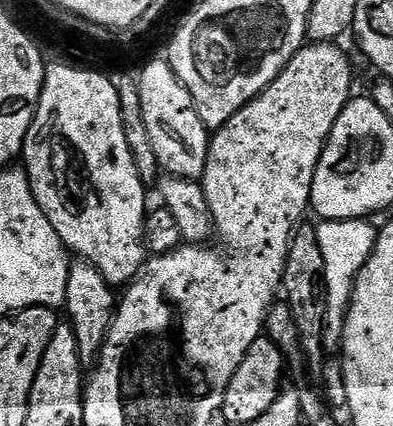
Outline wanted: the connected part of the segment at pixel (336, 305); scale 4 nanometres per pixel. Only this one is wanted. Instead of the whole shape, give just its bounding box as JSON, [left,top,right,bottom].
[317,218,377,351]

